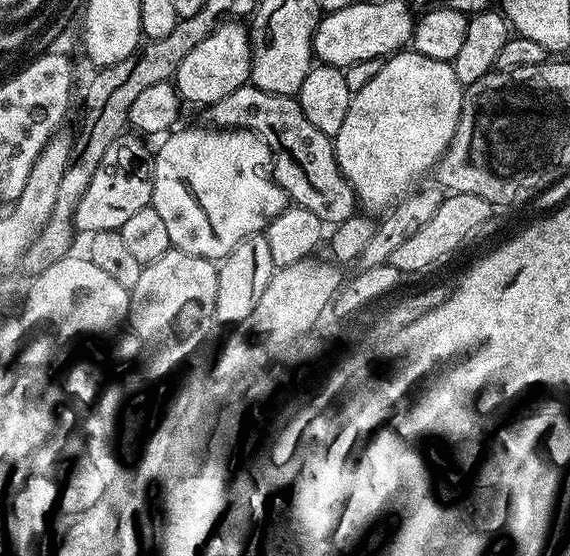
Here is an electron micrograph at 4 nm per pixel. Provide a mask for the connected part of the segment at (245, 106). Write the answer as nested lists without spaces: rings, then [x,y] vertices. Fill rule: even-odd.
[[[247,82],[232,90],[228,98],[220,98],[220,102],[209,105],[208,112],[211,125],[249,128],[266,141],[272,153],[272,175],[297,207],[312,210],[312,214],[316,214],[316,218],[320,218],[326,226],[337,226],[355,215],[354,187],[340,170],[333,139],[320,134],[320,130],[304,118],[304,110],[300,110],[295,97],[268,94],[268,90],[260,90]]]

